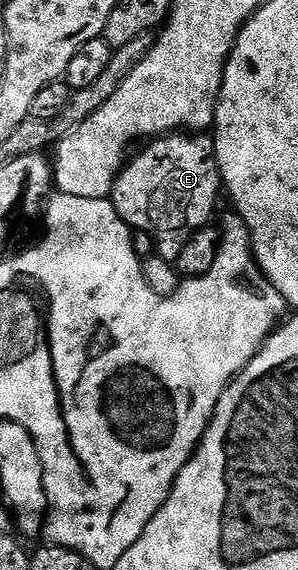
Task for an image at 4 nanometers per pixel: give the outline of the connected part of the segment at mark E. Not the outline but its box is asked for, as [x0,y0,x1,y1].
[109,131,221,263]

